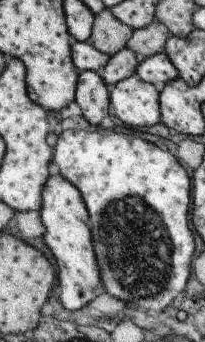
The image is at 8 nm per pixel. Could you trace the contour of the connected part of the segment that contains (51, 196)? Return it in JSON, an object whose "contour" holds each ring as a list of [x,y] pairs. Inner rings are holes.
{"contour":[[[58,174],[50,176],[42,192],[41,203],[42,223],[46,228],[44,241],[58,265],[58,287],[60,287],[59,301],[66,309],[76,311],[82,309],[96,299],[98,295],[106,293],[98,260],[92,245],[92,233],[88,227],[88,210],[80,190],[70,183],[64,176]]]}

